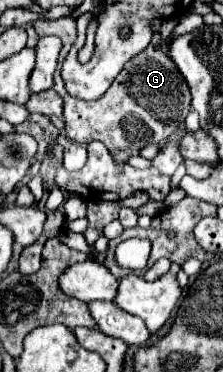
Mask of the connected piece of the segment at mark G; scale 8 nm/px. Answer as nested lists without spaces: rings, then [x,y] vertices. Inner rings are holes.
[[[156,29],[150,47],[126,63],[110,89],[96,101],[80,101],[68,95],[58,69],[54,73],[54,91],[64,99],[66,137],[80,145],[102,141],[118,165],[126,165],[130,157],[140,155],[140,149],[150,143],[164,143],[186,119],[192,101],[182,73],[170,59],[170,45],[172,39],[164,41]]]

